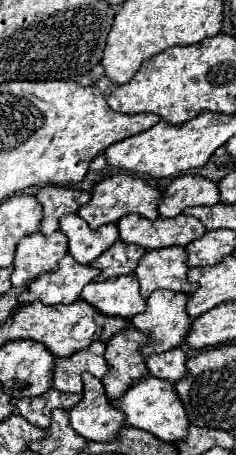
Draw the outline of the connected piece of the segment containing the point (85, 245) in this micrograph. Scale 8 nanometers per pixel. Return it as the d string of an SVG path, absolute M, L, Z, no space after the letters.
M78 214L64 216L60 220L60 230L70 240L68 252L80 264L90 264L118 240L116 224L106 224L106 226L100 226L98 230L90 230L90 226Z

